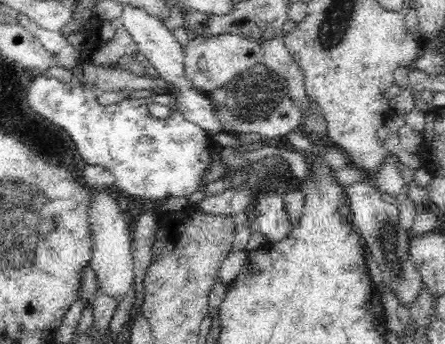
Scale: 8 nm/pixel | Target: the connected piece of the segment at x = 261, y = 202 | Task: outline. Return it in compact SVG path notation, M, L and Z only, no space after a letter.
M269 188L265 193L256 194L256 202L249 214L252 232L263 234L266 243L282 242L292 230L283 196L276 193L275 188Z

